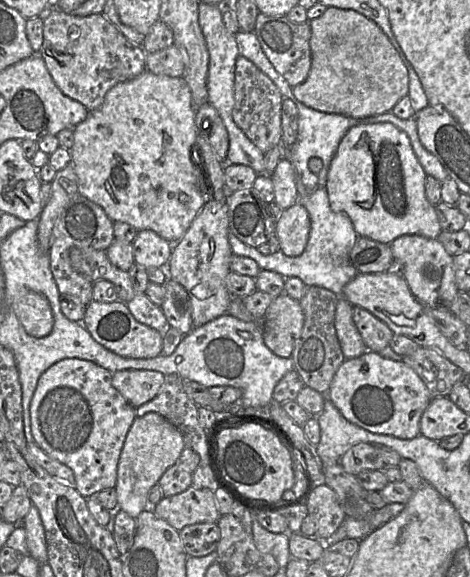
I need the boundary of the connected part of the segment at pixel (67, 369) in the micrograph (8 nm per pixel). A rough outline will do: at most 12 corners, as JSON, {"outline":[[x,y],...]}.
{"outline":[[65,358],[31,400],[34,442],[85,498],[115,488],[138,417],[112,372]]}

